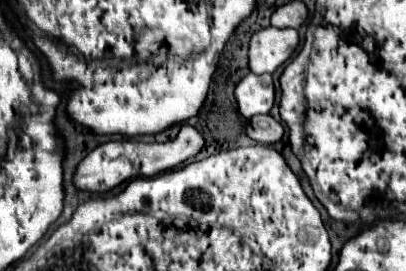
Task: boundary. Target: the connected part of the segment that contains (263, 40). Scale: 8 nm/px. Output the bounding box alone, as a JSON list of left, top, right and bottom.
[249,27,297,75]

